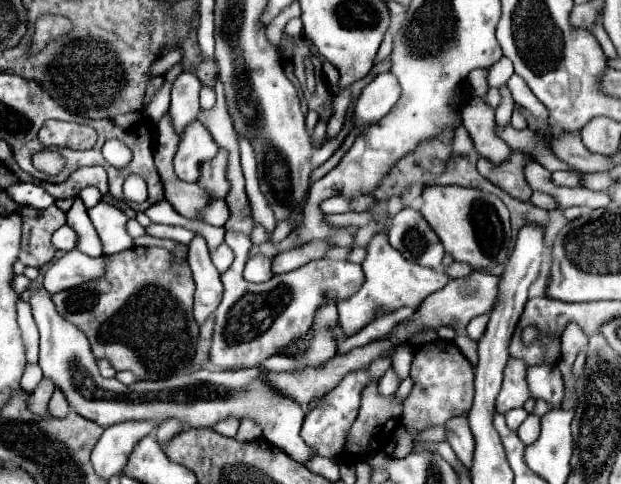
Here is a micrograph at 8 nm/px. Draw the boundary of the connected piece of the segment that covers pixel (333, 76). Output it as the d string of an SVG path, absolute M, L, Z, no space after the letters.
M328 60L322 62L322 68L324 68L324 76L326 76L326 80L328 80L330 90L336 94L336 92L338 92L338 70L336 70Z

